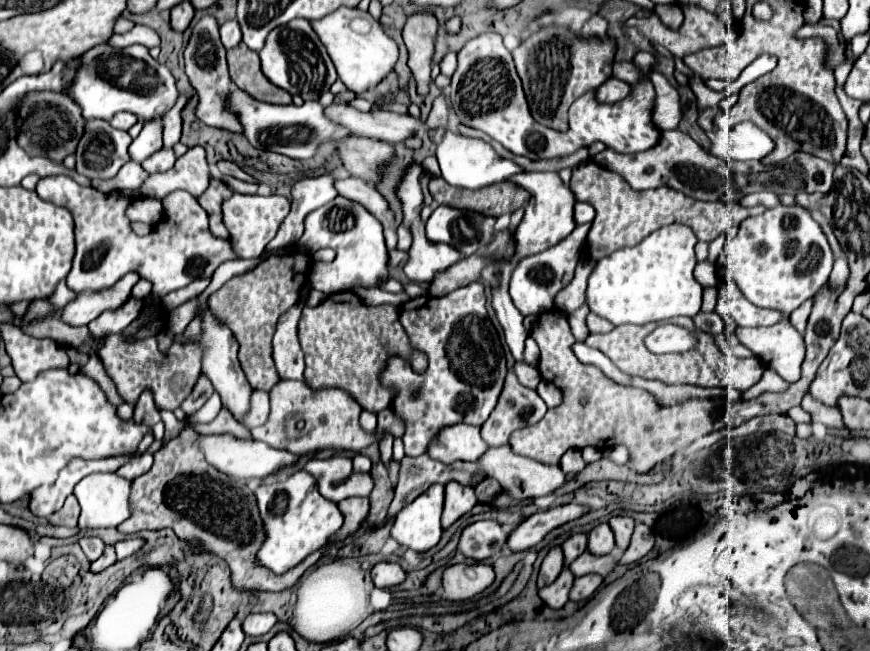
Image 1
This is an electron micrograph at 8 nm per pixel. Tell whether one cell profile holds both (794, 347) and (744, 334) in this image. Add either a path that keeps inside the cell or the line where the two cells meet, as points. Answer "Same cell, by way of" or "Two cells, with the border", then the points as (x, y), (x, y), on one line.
Same cell, by way of (769, 342)

